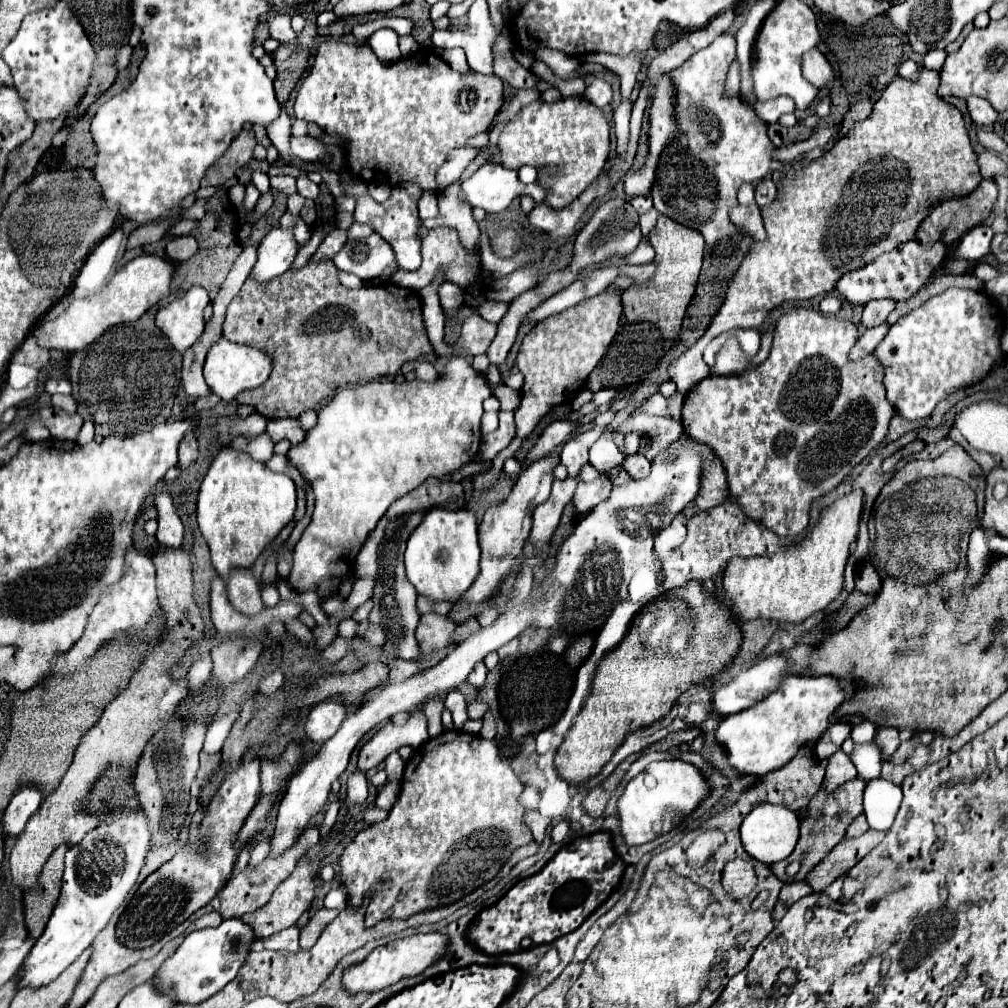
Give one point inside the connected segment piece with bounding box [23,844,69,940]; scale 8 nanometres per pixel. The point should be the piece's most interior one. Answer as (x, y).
(39, 903)

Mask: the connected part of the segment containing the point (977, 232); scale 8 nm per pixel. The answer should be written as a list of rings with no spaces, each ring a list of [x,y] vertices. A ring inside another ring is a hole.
[[[979,224],[969,230],[957,244],[953,258],[967,258],[967,260],[981,260],[991,246],[993,230],[989,224]]]

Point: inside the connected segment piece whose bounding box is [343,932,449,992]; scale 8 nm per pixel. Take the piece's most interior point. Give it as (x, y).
(386, 965)

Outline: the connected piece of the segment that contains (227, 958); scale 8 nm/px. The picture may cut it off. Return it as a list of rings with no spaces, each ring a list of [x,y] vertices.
[[[239,918],[223,920],[217,928],[191,932],[177,952],[161,964],[153,982],[161,994],[171,994],[175,1004],[197,1004],[229,984],[245,962],[253,944],[253,930]]]

